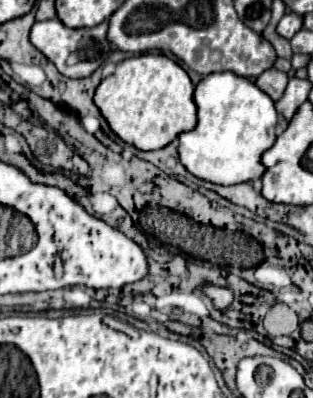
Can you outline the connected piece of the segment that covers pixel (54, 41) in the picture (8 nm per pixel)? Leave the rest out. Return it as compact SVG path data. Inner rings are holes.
M54 18L54 20L36 22L30 32L30 42L50 62L54 62L58 72L64 74L66 78L86 78L94 70L98 70L106 62L108 54L114 50L114 44L108 42L106 32L108 32L108 22L102 22L94 28L68 28L58 18Z

